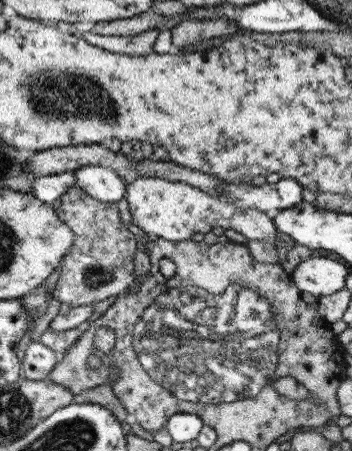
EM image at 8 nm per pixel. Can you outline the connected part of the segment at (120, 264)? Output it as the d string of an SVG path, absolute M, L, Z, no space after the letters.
M74 187L50 206L75 234L71 249L63 258L61 275L53 293L58 302L67 302L71 308L93 303L107 304L128 290L135 280L133 258L138 250L137 236L122 222L117 203L99 201Z

